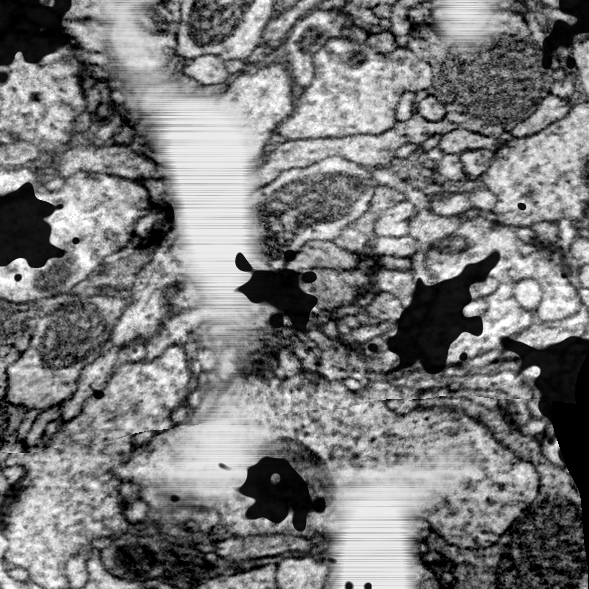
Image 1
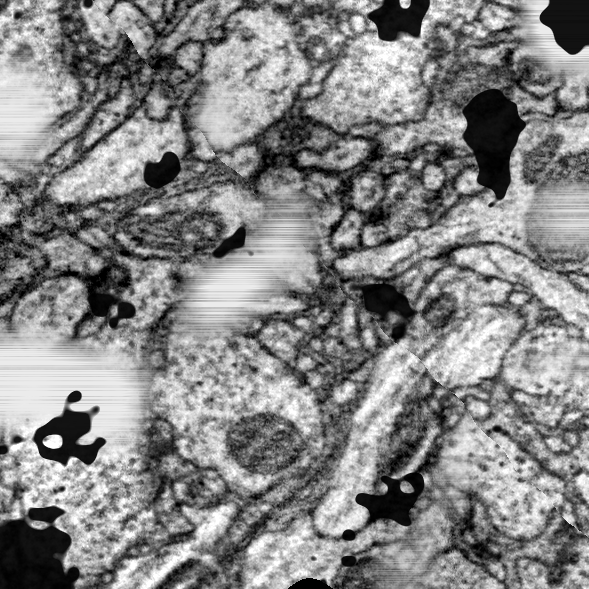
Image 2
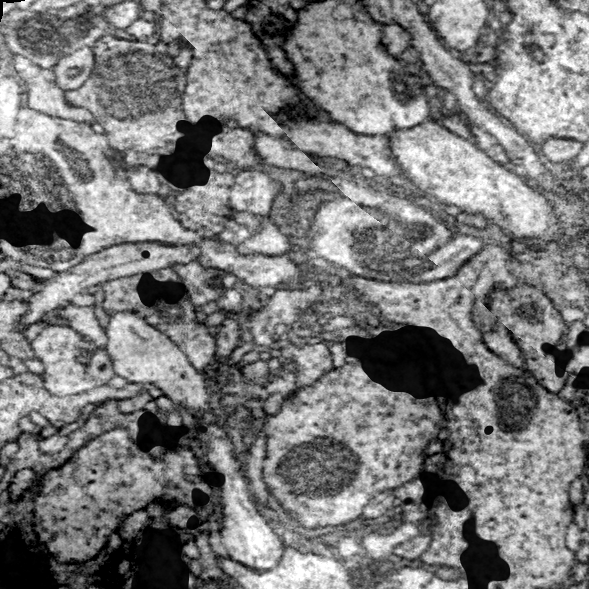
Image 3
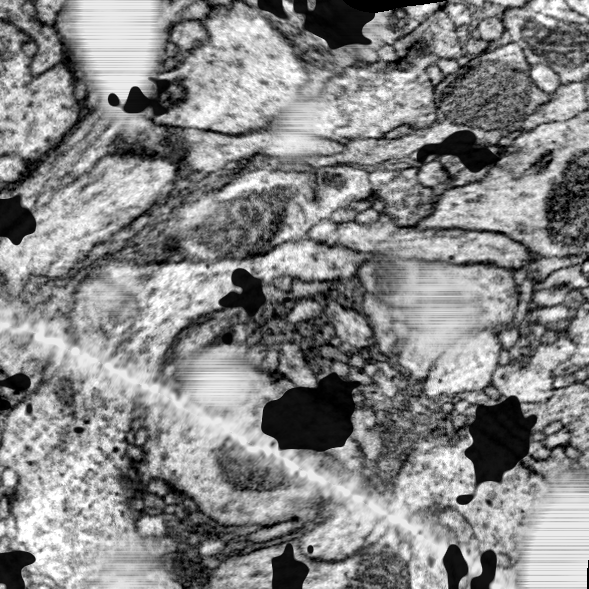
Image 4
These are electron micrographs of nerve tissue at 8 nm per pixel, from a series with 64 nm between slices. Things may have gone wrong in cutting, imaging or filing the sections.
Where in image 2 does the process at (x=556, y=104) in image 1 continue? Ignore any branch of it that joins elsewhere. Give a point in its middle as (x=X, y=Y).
(x=573, y=95)

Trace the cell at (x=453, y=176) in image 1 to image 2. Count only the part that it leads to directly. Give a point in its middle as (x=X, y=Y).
(x=432, y=176)

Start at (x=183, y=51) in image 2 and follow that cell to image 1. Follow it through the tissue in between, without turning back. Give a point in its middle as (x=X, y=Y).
(x=207, y=70)

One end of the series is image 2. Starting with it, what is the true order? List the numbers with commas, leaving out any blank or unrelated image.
2, 3, 4, 1

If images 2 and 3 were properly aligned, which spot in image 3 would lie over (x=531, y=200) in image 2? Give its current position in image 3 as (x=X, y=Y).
(x=79, y=199)

